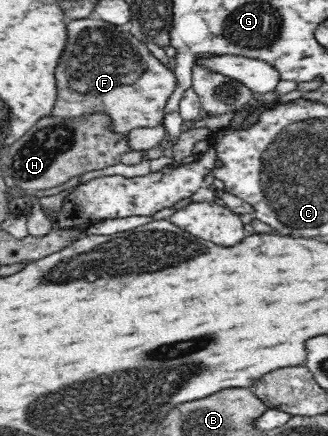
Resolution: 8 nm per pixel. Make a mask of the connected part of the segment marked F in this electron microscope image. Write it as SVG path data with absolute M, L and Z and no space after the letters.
M95 16L66 23L66 49L56 65L54 79L58 93L50 110L50 117L68 121L103 113L109 117L109 131L126 136L132 129L158 127L162 124L167 101L177 86L173 70L162 66L152 56L146 44L138 41L129 31L124 30L123 26L112 25Z

